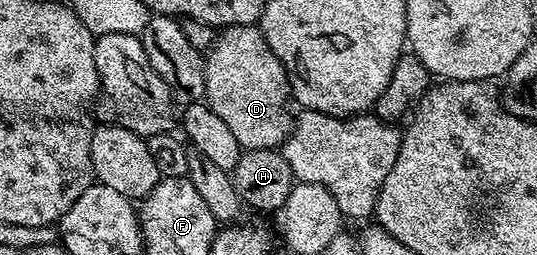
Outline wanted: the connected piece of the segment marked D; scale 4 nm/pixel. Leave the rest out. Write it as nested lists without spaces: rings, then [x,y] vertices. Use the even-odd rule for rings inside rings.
[[[229,24],[227,28],[221,28],[215,33],[214,39],[204,56],[204,95],[209,108],[214,110],[214,114],[218,114],[218,118],[222,118],[222,122],[226,122],[226,126],[230,126],[230,134],[234,134],[234,138],[240,144],[241,149],[249,148],[276,148],[283,141],[284,137],[290,131],[290,120],[288,124],[288,116],[284,113],[284,107],[290,104],[290,93],[288,91],[288,76],[284,73],[282,62],[274,54],[274,50],[270,50],[270,46],[266,42],[266,38],[260,32],[256,24]]]

